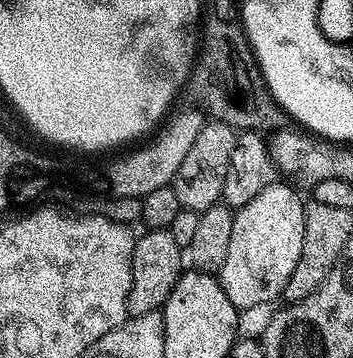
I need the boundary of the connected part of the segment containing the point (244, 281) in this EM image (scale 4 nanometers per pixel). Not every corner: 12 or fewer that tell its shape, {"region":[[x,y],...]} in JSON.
{"region":[[303,194],[236,210],[220,280],[239,311],[282,297],[304,247]]}

